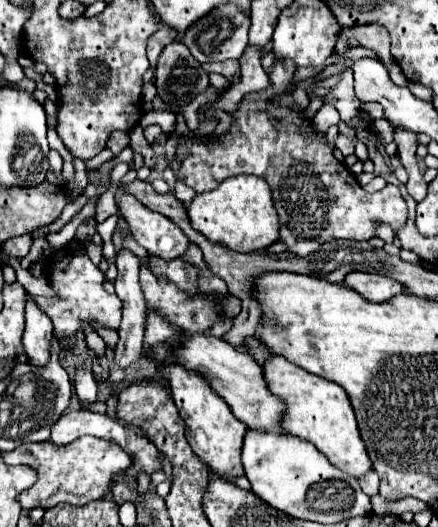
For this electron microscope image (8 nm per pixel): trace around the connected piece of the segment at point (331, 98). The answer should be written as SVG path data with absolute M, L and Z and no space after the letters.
M346 69L340 73L338 83L326 93L322 95L322 103L334 105L342 117L342 121L352 121L356 115L360 115L362 111L362 101L354 95L354 87L352 87L352 71Z

